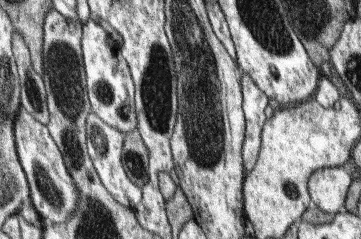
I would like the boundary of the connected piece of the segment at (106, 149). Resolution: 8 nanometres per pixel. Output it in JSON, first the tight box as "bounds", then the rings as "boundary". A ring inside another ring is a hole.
{"bounds":[87,113,142,209],"boundary":[[[94,113],[88,117],[87,123],[88,153],[92,153],[92,161],[96,161],[96,170],[100,169],[103,185],[116,202],[133,209],[140,204],[142,189],[126,177],[120,163],[123,133],[103,123]]]}

